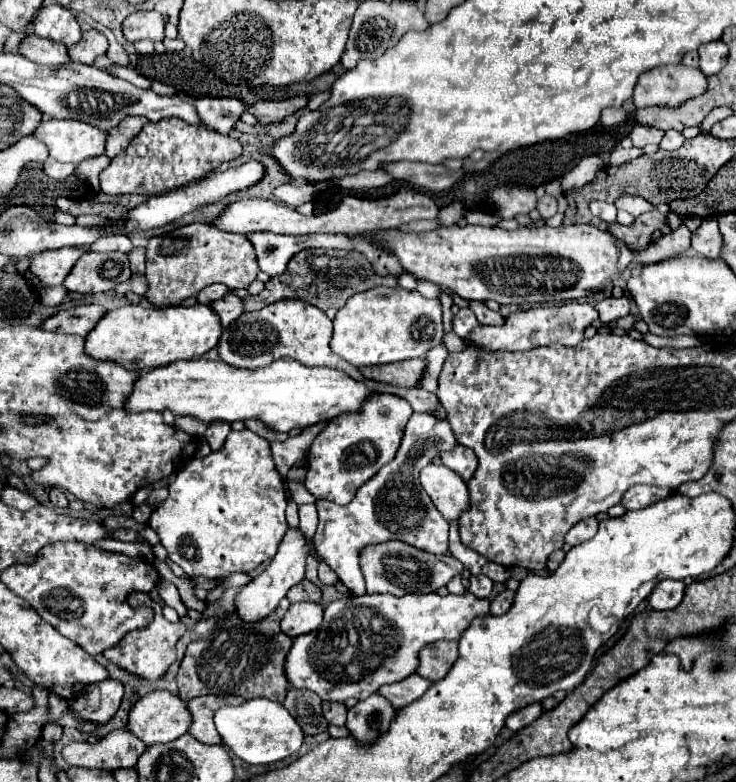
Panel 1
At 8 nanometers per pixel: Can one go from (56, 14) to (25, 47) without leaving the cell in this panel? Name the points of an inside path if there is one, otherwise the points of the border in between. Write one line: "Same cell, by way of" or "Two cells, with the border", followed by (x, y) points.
Two cells, with the border (31, 32), (33, 34), (36, 34), (38, 37), (41, 37), (42, 39), (57, 41), (58, 43), (64, 44), (68, 48)

